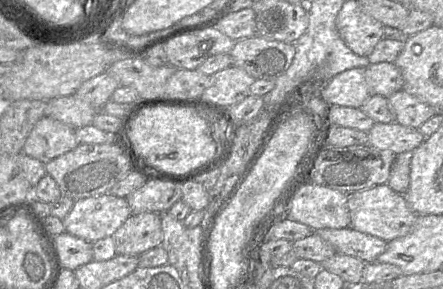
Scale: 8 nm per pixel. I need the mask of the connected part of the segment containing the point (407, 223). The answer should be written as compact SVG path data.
M387 183L347 195L350 227L386 242L410 233L418 218L418 214L410 208L403 194L393 191Z

